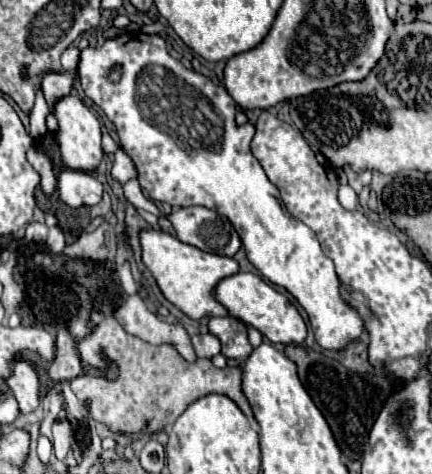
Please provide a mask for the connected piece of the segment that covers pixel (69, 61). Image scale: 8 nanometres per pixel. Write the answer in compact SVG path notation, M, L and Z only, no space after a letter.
M69 46L69 48L63 52L63 56L61 56L61 64L63 64L65 70L75 70L77 64L79 64L79 48Z

